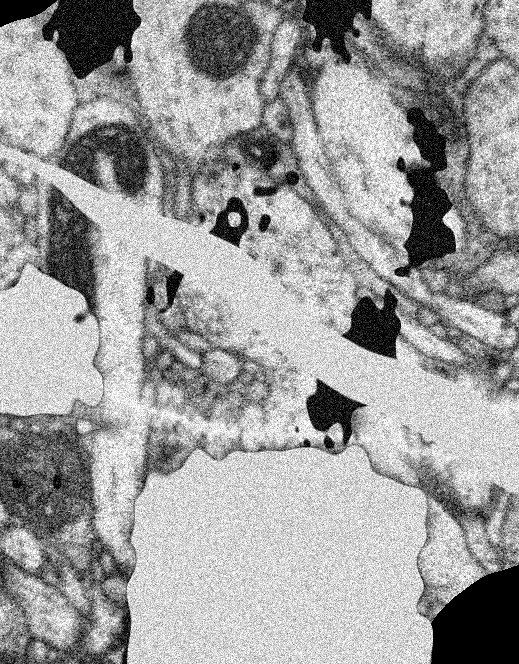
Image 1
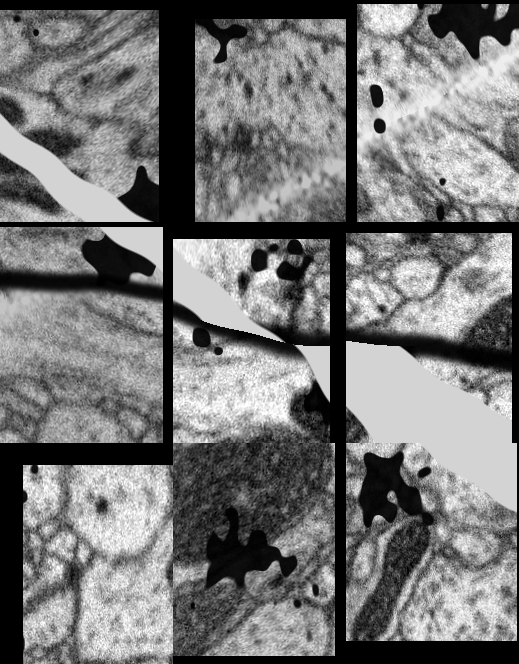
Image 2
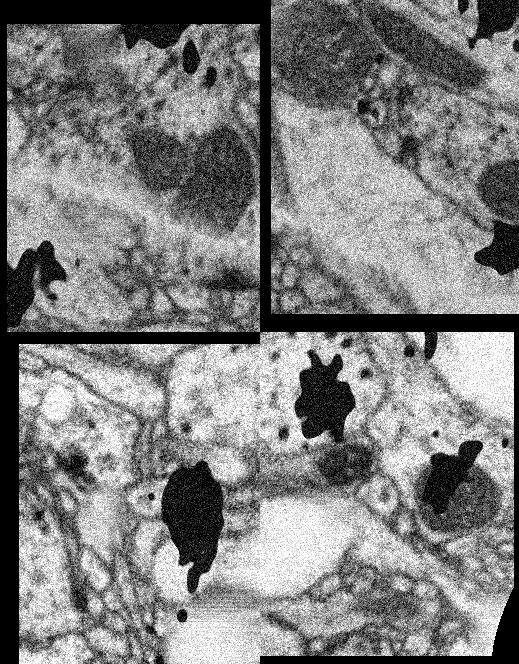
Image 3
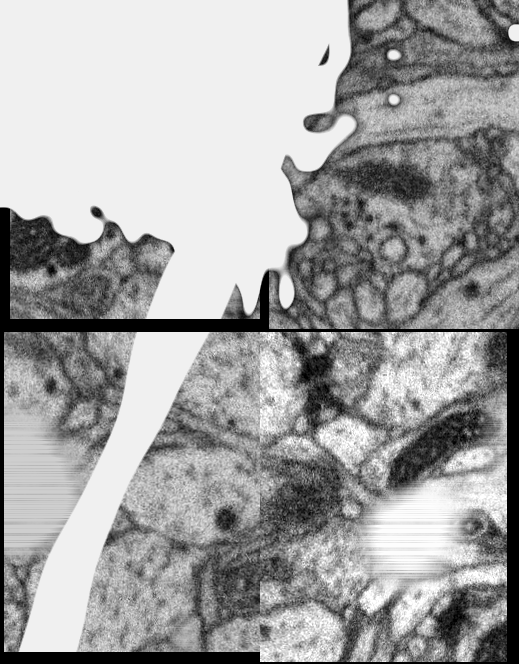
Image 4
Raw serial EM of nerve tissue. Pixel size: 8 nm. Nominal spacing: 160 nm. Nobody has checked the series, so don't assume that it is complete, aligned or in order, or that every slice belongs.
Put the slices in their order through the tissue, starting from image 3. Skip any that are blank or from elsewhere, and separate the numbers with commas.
3, 1, 4, 2

